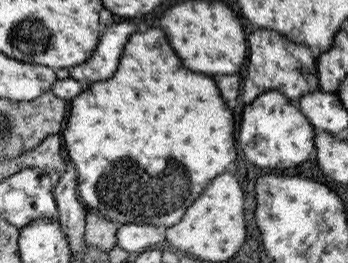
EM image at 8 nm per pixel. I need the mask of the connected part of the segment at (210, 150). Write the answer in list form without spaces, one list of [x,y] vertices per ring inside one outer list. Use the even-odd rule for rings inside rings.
[[[146,29],[144,33],[134,33],[128,39],[128,43],[124,45],[124,51],[122,51],[122,57],[120,57],[116,73],[108,81],[91,83],[70,101],[65,124],[60,134],[62,148],[65,149],[66,155],[70,158],[70,162],[74,164],[76,171],[75,183],[78,199],[86,206],[87,210],[103,214],[106,219],[118,225],[164,225],[166,228],[174,225],[184,215],[184,211],[190,207],[190,203],[194,201],[194,197],[216,175],[222,175],[226,171],[226,167],[230,163],[234,163],[234,159],[236,159],[236,149],[234,149],[234,117],[232,117],[232,111],[226,107],[224,99],[220,97],[218,87],[214,85],[214,81],[208,75],[192,73],[186,67],[182,67],[180,59],[174,55],[174,51],[170,49],[170,45],[168,45],[168,41],[166,41],[166,37],[164,37],[164,33],[160,29]]]

